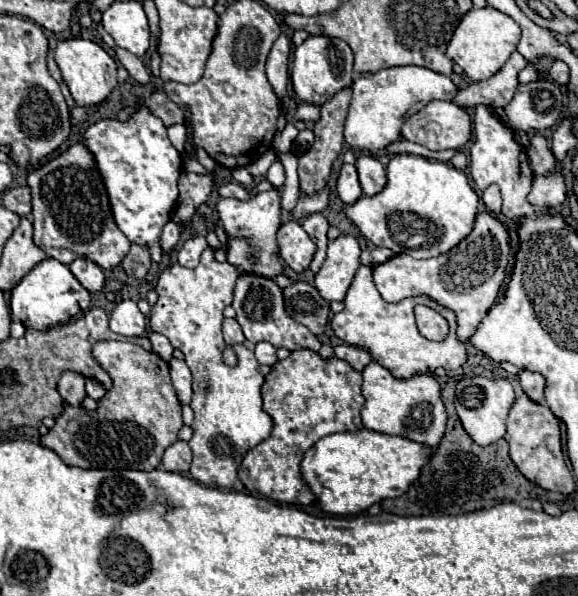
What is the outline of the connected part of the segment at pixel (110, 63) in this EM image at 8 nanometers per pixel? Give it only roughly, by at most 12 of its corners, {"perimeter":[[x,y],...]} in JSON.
{"perimeter":[[61,40],[55,62],[77,104],[103,102],[117,62],[95,42]]}

